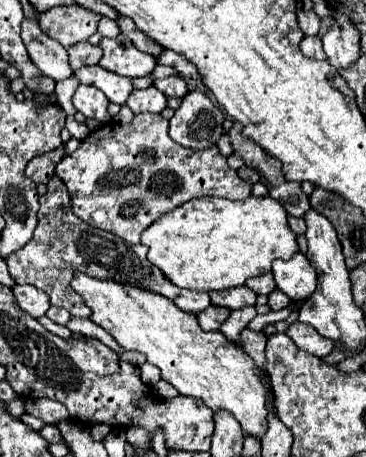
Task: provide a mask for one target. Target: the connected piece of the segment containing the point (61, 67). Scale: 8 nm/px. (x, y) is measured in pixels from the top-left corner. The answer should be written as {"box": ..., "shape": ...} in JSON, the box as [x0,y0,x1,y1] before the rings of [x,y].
{"box":[21,20,73,82],"shape":[[[23,20],[21,38],[27,46],[31,62],[55,82],[65,80],[73,74],[67,62],[67,50],[53,38],[49,38],[37,24],[37,20]]]}

